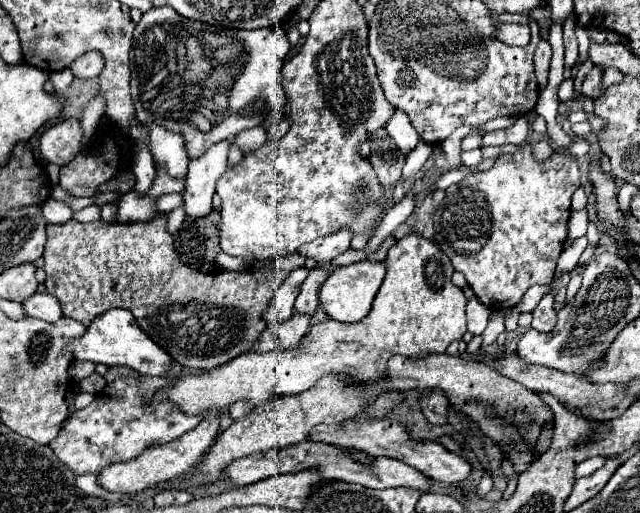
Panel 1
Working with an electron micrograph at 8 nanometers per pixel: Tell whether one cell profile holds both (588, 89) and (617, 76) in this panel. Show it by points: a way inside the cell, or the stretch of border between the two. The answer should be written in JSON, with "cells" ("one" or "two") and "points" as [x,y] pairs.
{"cells":"two","points":[[600,95],[602,88],[602,79],[605,70]]}

